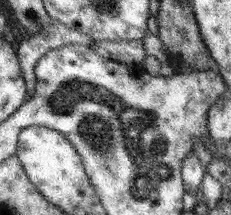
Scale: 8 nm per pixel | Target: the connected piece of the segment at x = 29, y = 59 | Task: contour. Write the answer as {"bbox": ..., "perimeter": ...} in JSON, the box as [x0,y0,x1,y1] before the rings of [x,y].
{"bbox":[16,19,94,93],"perimeter":[[[52,19],[49,22],[42,31],[36,31],[35,34],[31,34],[30,38],[16,44],[29,93],[33,93],[33,87],[38,82],[34,75],[34,66],[39,58],[46,55],[46,52],[68,44],[91,46],[94,43],[90,36],[81,34],[78,29],[68,29],[66,25]]]}

